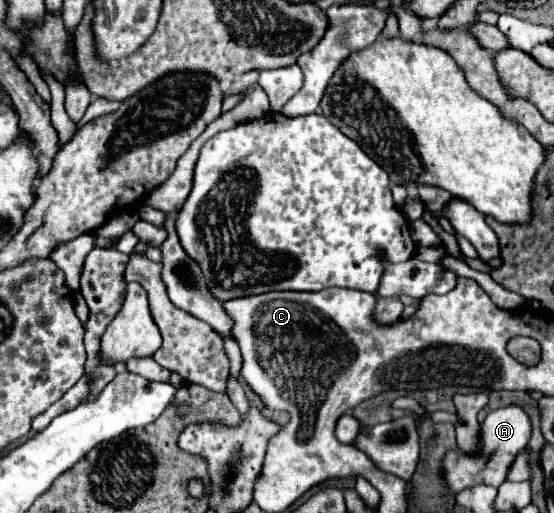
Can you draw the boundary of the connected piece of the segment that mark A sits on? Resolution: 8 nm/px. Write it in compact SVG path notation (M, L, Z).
M508 406L494 410L486 416L480 426L480 448L476 452L462 452L462 450L448 450L440 462L442 476L446 480L448 492L458 494L462 488L472 488L478 484L498 488L506 480L508 466L512 464L514 456L528 444L530 440L530 420L518 406Z

